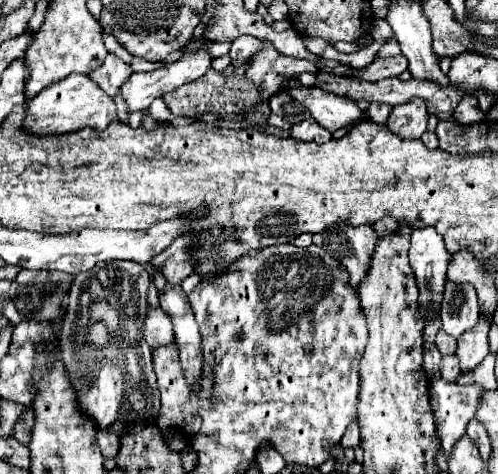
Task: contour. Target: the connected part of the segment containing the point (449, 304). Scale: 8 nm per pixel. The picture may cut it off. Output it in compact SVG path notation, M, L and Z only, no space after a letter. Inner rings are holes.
M446 281L440 309L442 329L454 339L458 339L462 333L466 333L478 323L478 317L480 307L476 299L476 289L468 287L468 283Z

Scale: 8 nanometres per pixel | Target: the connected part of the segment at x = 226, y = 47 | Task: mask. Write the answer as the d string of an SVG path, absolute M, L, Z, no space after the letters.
M206 41L206 47L208 47L210 54L213 58L228 54L233 41L228 41L224 43L220 42L209 42Z

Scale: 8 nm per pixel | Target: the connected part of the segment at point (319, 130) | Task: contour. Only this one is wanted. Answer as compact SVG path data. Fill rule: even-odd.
M307 118L291 129L291 136L298 141L314 141L318 144L332 139L332 134L320 126L313 118Z

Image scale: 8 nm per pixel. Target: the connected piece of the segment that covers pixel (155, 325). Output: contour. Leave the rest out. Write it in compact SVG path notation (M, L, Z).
M148 305L146 311L146 321L144 321L144 341L150 345L150 349L162 347L172 343L174 331L172 331L172 321L160 307Z

